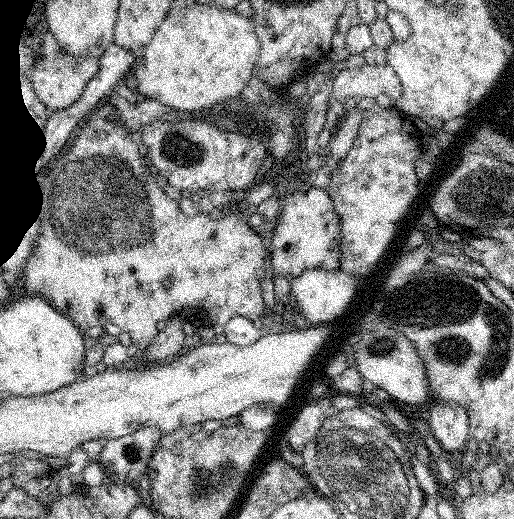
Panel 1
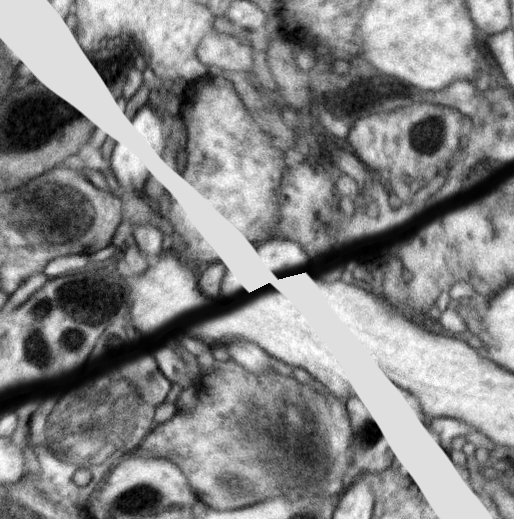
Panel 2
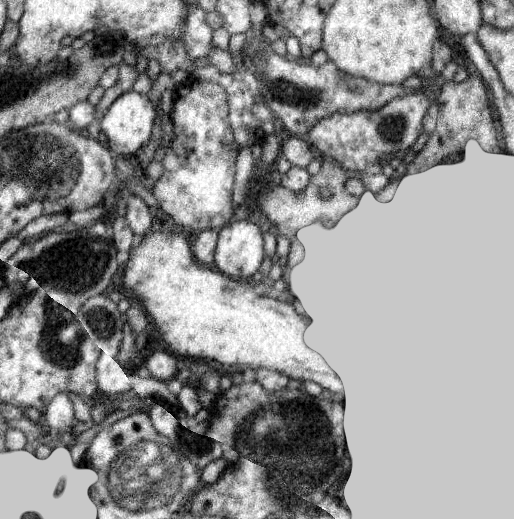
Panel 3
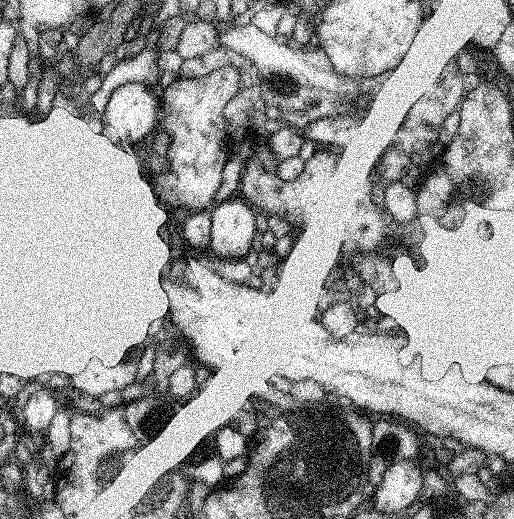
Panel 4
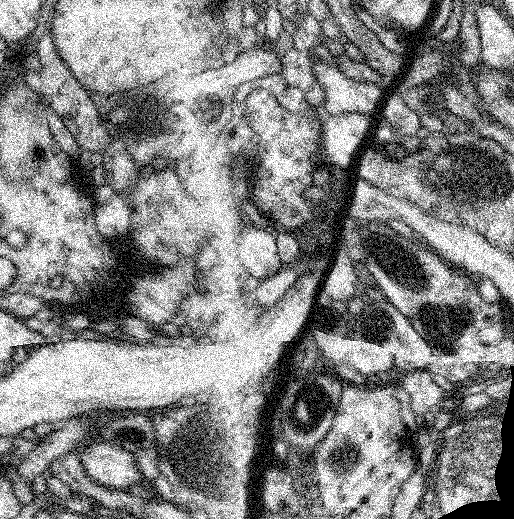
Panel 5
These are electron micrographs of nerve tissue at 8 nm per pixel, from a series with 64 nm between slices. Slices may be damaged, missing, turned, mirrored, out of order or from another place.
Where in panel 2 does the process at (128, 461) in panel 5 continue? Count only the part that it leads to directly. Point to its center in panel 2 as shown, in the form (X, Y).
(356, 509)

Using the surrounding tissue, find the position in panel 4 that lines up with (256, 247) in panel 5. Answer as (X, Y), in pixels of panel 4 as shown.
(233, 218)

